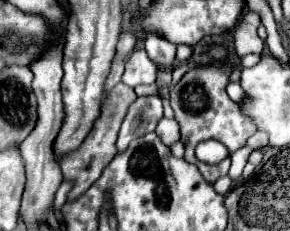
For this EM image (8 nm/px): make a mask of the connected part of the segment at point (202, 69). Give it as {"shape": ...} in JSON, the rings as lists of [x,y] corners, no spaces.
{"shape":[[[230,60],[224,62],[210,62],[210,64],[198,64],[192,70],[188,70],[172,88],[170,88],[170,104],[174,110],[174,118],[180,124],[180,134],[182,134],[182,144],[186,146],[186,154],[184,160],[198,166],[198,170],[202,172],[202,176],[214,184],[220,176],[228,174],[230,168],[230,156],[226,156],[220,164],[204,164],[194,156],[194,148],[198,142],[202,140],[218,140],[228,148],[228,154],[236,152],[238,148],[242,148],[246,144],[246,140],[256,132],[254,124],[242,116],[240,106],[236,102],[230,100],[230,96],[226,94],[226,84],[230,80],[230,74],[234,70],[234,64]]]}

